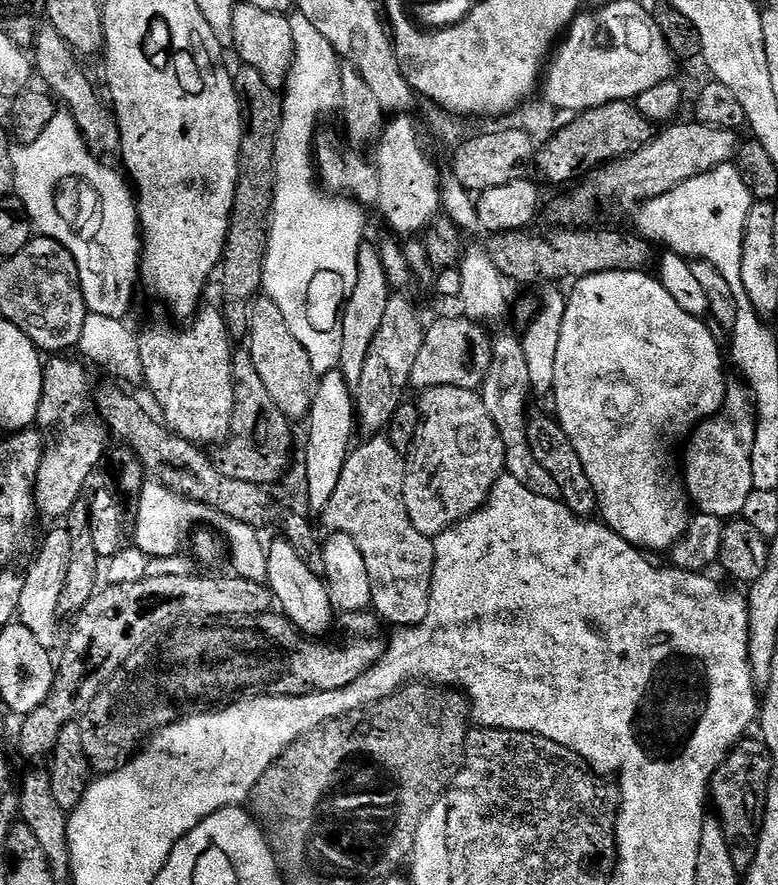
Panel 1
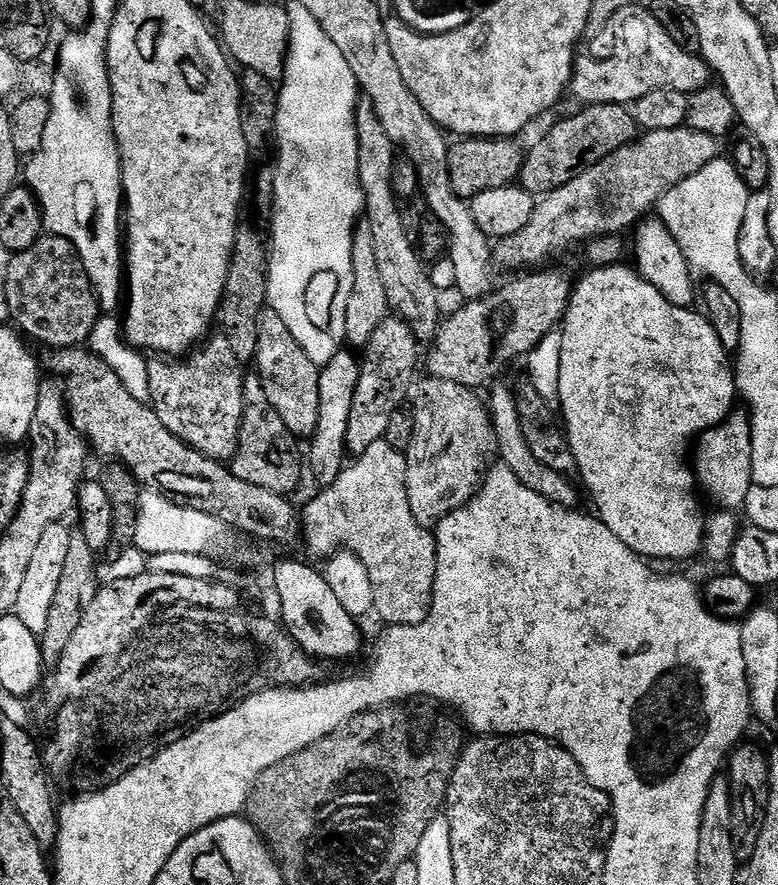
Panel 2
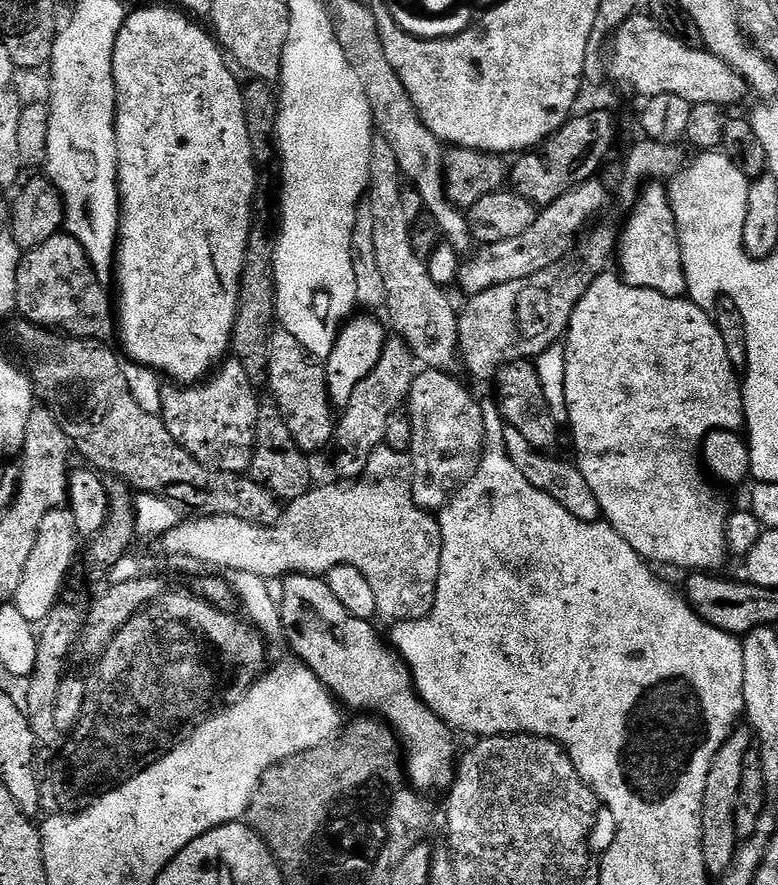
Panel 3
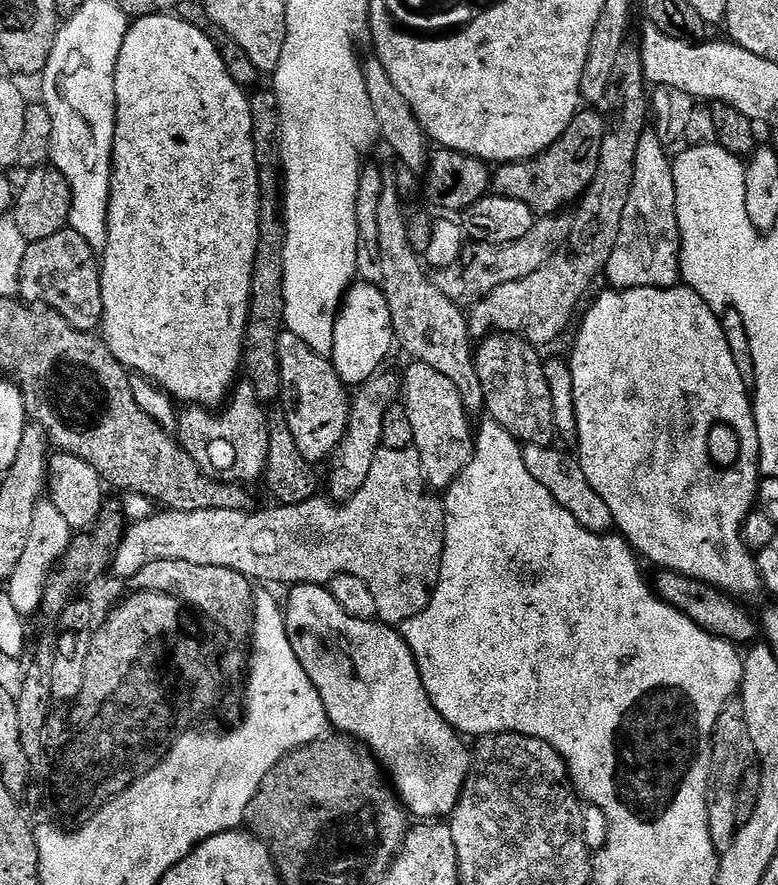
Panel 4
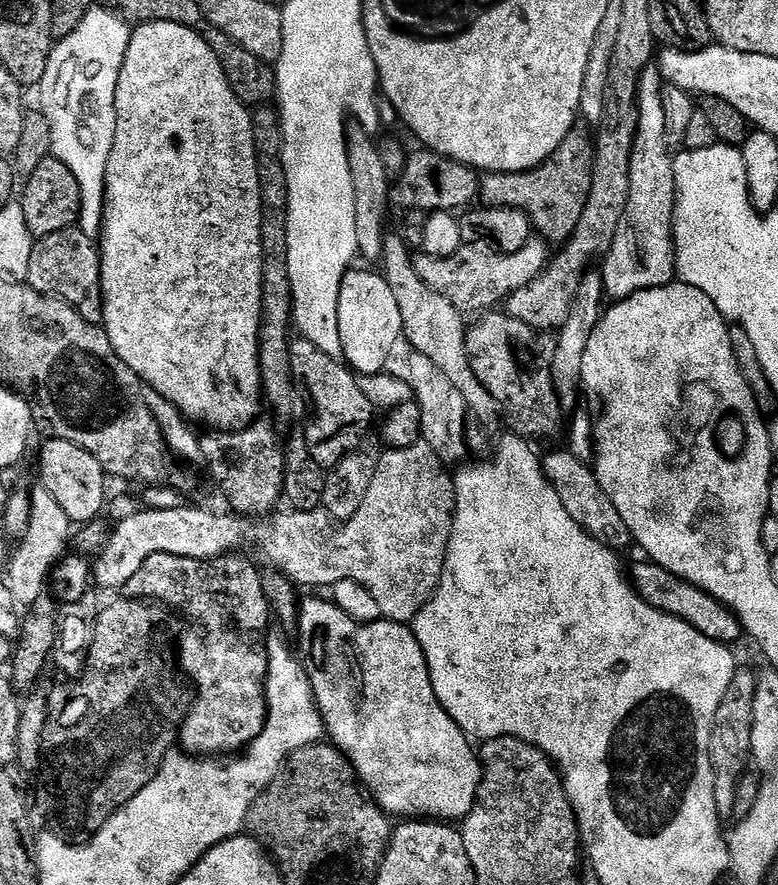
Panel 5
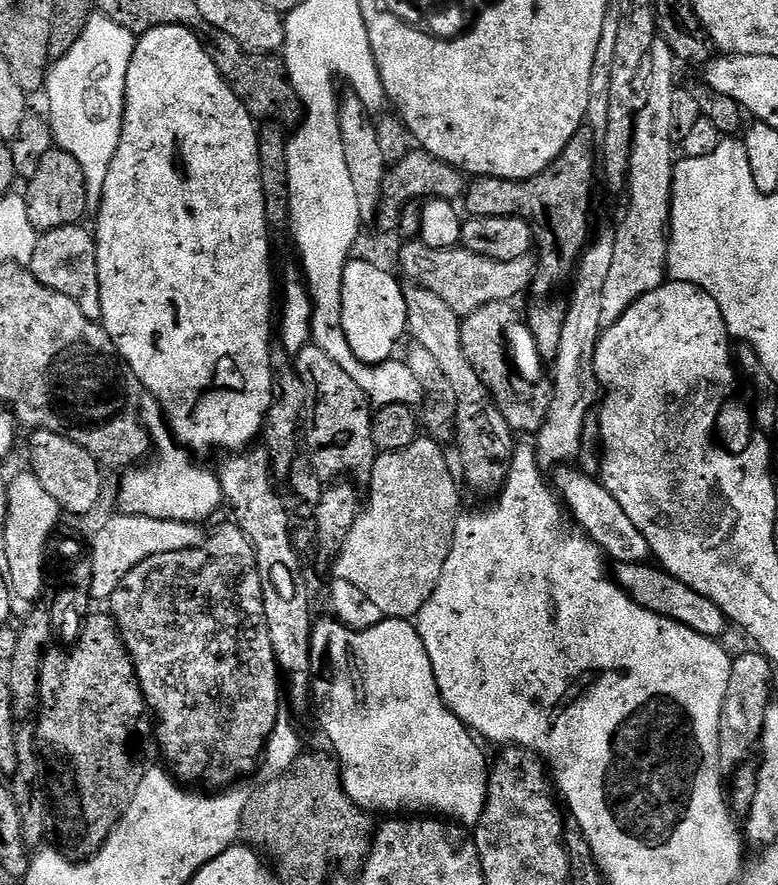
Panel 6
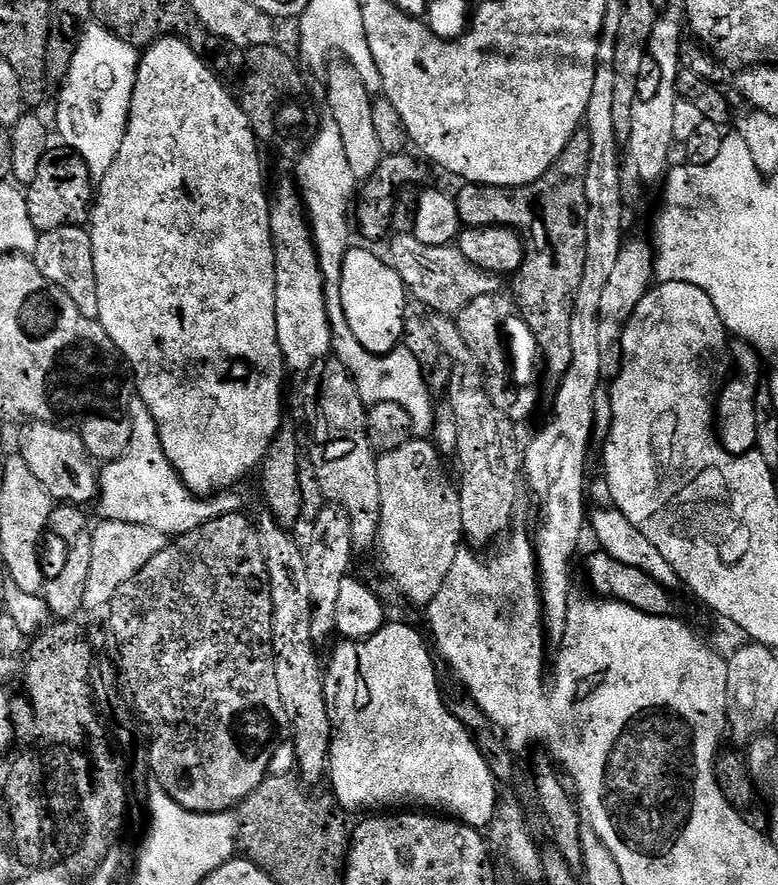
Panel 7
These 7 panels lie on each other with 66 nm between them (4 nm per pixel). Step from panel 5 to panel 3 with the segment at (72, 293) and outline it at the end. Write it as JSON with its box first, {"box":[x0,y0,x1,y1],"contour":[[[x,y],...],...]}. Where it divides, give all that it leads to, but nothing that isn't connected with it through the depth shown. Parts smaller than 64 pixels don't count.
{"box":[15,234,114,340],"contour":[[[58,234],[42,242],[42,246],[29,248],[21,255],[15,311],[24,315],[21,317],[27,323],[38,324],[41,328],[59,330],[69,336],[78,336],[81,340],[100,338],[107,330],[108,323],[114,320],[114,304],[108,301],[108,292],[104,288],[107,288],[105,281],[98,278],[82,242],[70,235]]]}

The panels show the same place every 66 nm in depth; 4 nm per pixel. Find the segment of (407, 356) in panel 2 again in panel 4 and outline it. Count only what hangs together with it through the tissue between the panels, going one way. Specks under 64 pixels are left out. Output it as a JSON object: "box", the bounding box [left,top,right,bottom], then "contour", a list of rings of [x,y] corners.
{"box":[326,370,402,502],"contour":[[[381,370],[371,376],[365,384],[359,385],[360,392],[351,399],[352,413],[346,434],[342,442],[331,454],[328,468],[328,484],[326,480],[326,492],[331,499],[337,502],[351,500],[362,486],[366,486],[366,478],[370,478],[370,470],[374,466],[374,458],[382,447],[382,422],[386,418],[388,409],[397,403],[402,392],[402,380],[399,375]]]}

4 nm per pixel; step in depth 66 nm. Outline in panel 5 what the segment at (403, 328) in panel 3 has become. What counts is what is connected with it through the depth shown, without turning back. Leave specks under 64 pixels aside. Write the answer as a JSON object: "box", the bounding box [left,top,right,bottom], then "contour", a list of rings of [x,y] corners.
{"box":[382,234,502,453],"contour":[[[399,234],[385,235],[382,274],[386,278],[386,282],[390,282],[390,290],[394,290],[398,310],[402,310],[402,326],[404,327],[402,336],[406,344],[408,340],[409,349],[430,358],[446,374],[447,378],[450,378],[450,381],[462,394],[462,398],[465,399],[467,447],[473,453],[482,451],[488,443],[489,447],[493,443],[494,437],[501,431],[499,428],[502,428],[502,424],[498,419],[498,409],[494,398],[486,390],[486,386],[482,386],[482,382],[478,382],[478,378],[474,374],[474,366],[470,366],[470,358],[466,354],[468,328],[466,323],[464,324],[465,313],[459,312],[451,302],[442,298],[442,294],[438,294],[438,290],[434,290],[430,286],[426,286],[426,282],[422,282],[422,278],[418,276],[413,253]]]}

